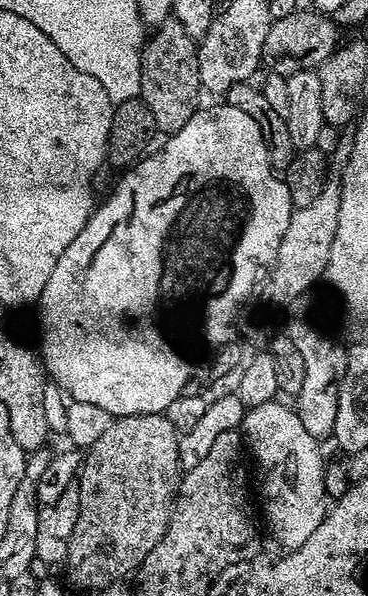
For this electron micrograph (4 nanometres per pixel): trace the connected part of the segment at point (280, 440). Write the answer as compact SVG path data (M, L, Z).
M278 401L250 408L244 414L241 431L254 470L255 467L259 470L257 495L263 498L261 523L265 528L261 535L261 547L272 555L272 560L278 561L289 553L297 553L297 549L313 537L317 525L321 525L327 516L329 500L323 476L325 458L319 452L321 443L309 437L294 409Z

